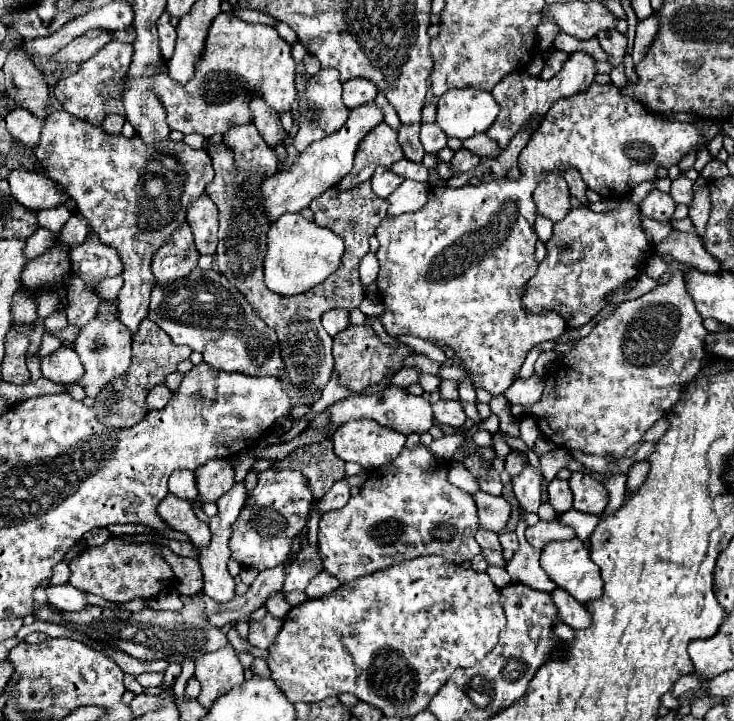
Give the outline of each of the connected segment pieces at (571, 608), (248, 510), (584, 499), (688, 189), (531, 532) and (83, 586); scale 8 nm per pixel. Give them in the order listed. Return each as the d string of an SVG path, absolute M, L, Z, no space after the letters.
M554 589L548 593L558 609L558 619L566 625L570 625L572 629L586 629L590 625L590 615L586 611L586 607L582 603L576 603L576 599L572 599L572 595L568 595L568 591L560 591Z
M274 467L262 471L258 485L252 489L240 511L240 519L232 523L228 541L232 553L230 559L238 561L242 567L254 567L258 571L280 565L288 557L294 535L298 535L306 523L312 499L308 479L300 471Z
M576 471L570 475L568 483L574 493L574 509L582 513L594 513L594 515L604 511L608 503L608 491L600 481L596 481L588 473Z
M680 175L676 181L672 181L670 197L672 197L676 203L690 205L690 203L692 203L692 181L690 181L688 177Z
M558 519L554 521L538 521L536 525L526 529L526 539L534 549L542 549L550 541L562 541L562 539L572 539L576 533L562 525Z
M108 539L100 547L88 547L80 557L70 561L70 571L70 585L76 589L120 603L128 603L132 599L150 599L174 579L170 565L150 543L124 543L120 539Z

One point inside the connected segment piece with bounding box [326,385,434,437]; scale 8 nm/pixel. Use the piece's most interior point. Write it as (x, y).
(394, 407)

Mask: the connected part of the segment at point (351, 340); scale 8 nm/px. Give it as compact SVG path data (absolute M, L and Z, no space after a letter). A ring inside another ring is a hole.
M350 325L334 337L334 369L344 387L360 393L370 385L380 383L386 375L402 369L402 359L412 351L406 345L384 345L370 325Z

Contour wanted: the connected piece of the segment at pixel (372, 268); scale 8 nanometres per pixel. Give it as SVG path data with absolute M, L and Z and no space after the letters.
M368 253L366 257L362 257L362 261L360 261L360 281L362 281L362 285L370 285L376 277L378 277L378 257L376 257L376 253Z

